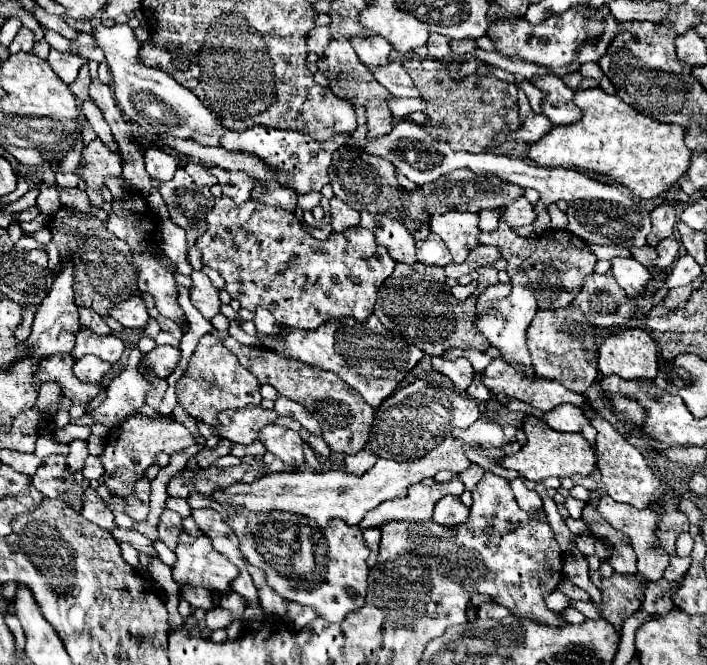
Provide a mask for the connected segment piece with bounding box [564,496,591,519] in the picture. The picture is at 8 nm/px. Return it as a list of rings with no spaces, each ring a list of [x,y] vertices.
[[[568,496],[565,498],[564,505],[567,507],[567,511],[569,511],[569,515],[573,517],[573,519],[581,519],[582,517],[582,511],[587,505],[587,503],[590,503],[591,500],[587,502],[579,501],[577,499],[573,499],[573,497]]]

